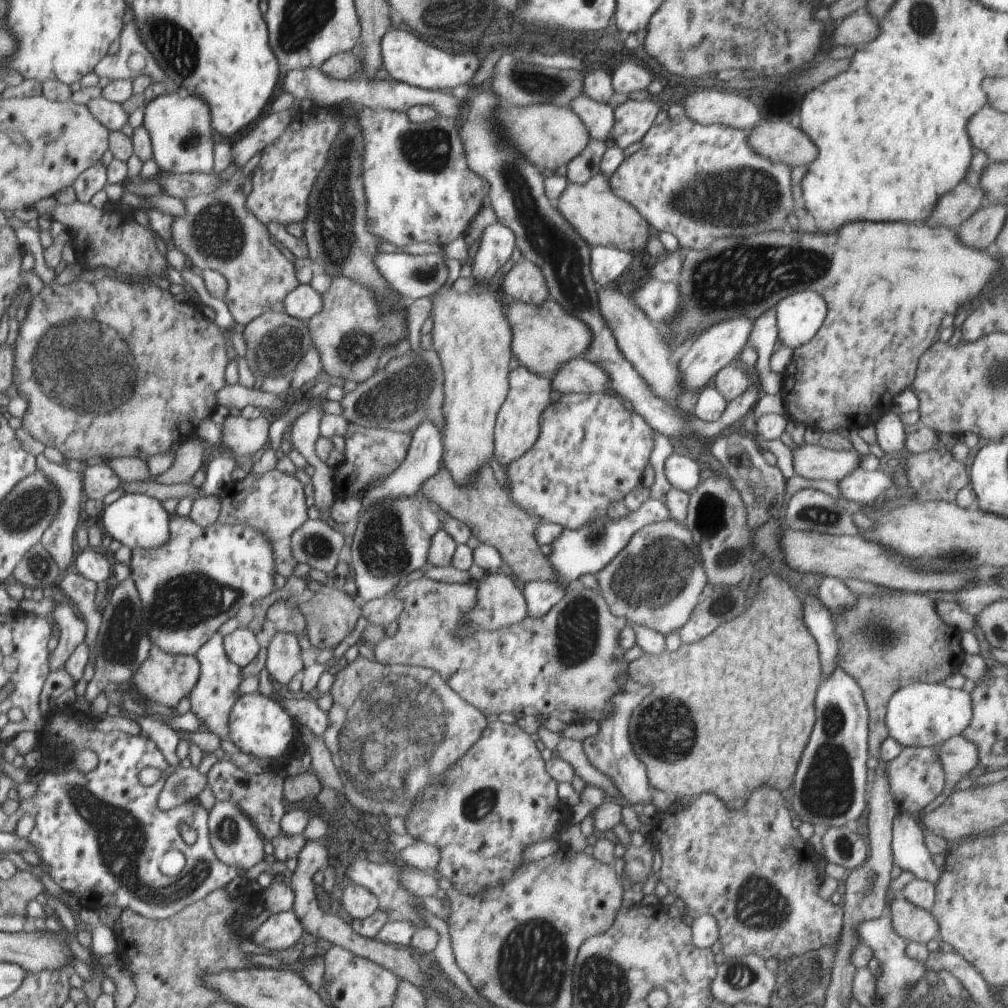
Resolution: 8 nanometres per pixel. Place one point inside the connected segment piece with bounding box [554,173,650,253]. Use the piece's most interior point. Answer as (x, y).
(599, 216)

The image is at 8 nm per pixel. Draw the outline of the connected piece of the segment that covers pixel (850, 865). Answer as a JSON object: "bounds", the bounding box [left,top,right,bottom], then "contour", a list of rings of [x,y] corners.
{"bounds":[821,826,868,873],"contour":[[[854,826],[828,827],[821,832],[822,849],[828,863],[843,866],[849,873],[868,859],[866,838],[859,836]]]}

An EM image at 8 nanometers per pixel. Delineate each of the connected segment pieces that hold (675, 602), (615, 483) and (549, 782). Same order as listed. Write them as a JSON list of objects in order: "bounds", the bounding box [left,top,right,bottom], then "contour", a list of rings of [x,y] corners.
[{"bounds":[597,520,707,634],"contour":[[[667,520],[644,526],[618,555],[597,573],[598,589],[611,614],[659,634],[676,633],[689,620],[707,585],[700,550],[684,523]]]},{"bounds":[508,391,654,529],"contour":[[[612,391],[604,393],[558,394],[541,417],[541,432],[530,451],[509,466],[508,490],[514,503],[525,513],[540,516],[544,523],[578,529],[594,517],[607,514],[609,503],[624,496],[642,482],[646,463],[654,446],[652,428],[644,418],[624,406]]]},{"bounds":[406,721,576,896],"contour":[[[500,721],[488,724],[488,727],[484,730],[481,738],[476,742],[474,747],[468,750],[468,753],[447,773],[446,783],[443,783],[442,787],[436,789],[426,790],[425,794],[419,795],[418,802],[409,811],[407,815],[406,828],[412,837],[417,838],[419,841],[435,845],[441,853],[441,858],[437,868],[434,872],[438,878],[447,878],[452,881],[453,886],[461,894],[474,896],[480,891],[495,890],[495,886],[500,883],[506,883],[515,874],[515,871],[524,863],[521,862],[520,854],[522,850],[532,842],[536,842],[544,839],[558,839],[558,835],[561,830],[566,828],[568,824],[576,821],[576,816],[571,809],[559,799],[557,794],[557,783],[548,775],[545,768],[545,762],[542,759],[541,752],[536,747],[536,742],[530,738],[519,725],[504,724]]]}]

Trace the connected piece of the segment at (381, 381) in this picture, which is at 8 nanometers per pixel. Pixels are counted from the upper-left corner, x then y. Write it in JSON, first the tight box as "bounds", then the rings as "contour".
{"bounds":[340,348,446,434],"contour":[[[421,348],[421,352],[418,354],[410,351],[403,356],[392,358],[384,369],[378,369],[369,380],[358,384],[358,388],[354,392],[347,393],[340,402],[344,410],[342,415],[346,420],[349,420],[349,424],[356,423],[362,427],[382,427],[392,431],[410,431],[412,434],[425,419],[429,419],[444,434],[446,418],[441,410],[443,406],[443,383],[443,367],[434,350]]]}

